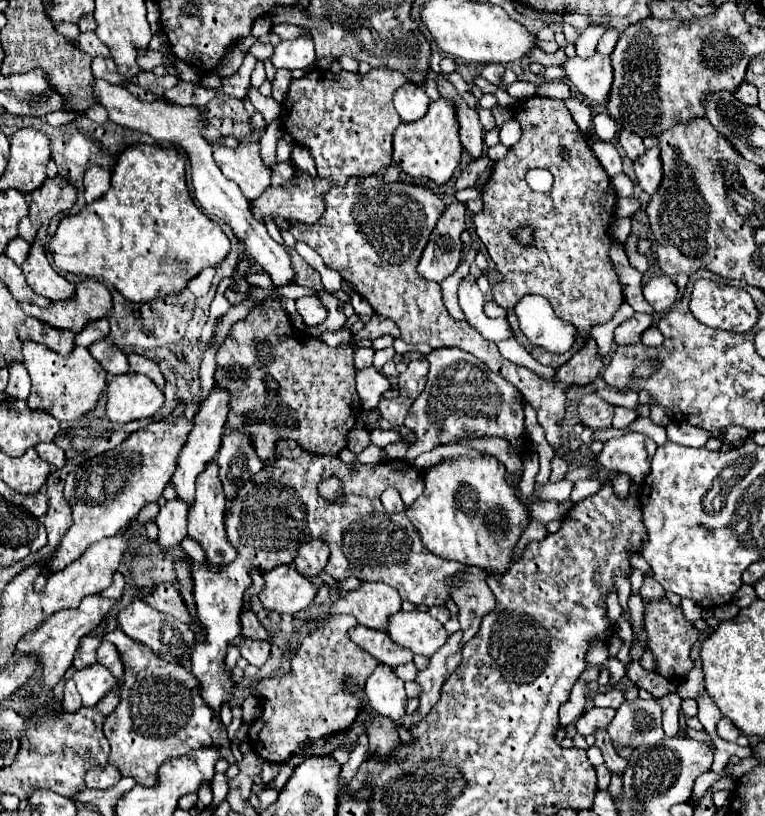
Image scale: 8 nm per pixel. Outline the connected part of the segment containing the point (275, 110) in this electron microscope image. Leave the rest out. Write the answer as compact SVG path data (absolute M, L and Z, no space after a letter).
M256 88L250 90L248 98L250 98L252 102L256 102L256 110L264 116L266 122L272 122L274 118L280 116L280 110L282 110L282 108L280 108L280 104L278 104L274 98L266 98L266 96L262 96Z

